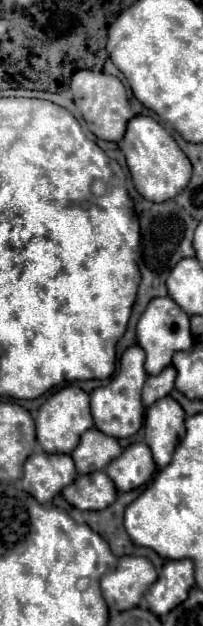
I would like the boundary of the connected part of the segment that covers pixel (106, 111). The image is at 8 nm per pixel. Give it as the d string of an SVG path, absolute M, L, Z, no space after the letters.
M78 71L72 77L70 91L74 93L74 103L78 111L82 113L84 121L88 123L88 129L104 141L120 141L126 131L126 123L132 117L130 103L126 97L126 89L120 83L118 77L106 75L106 73L94 73L94 71Z

